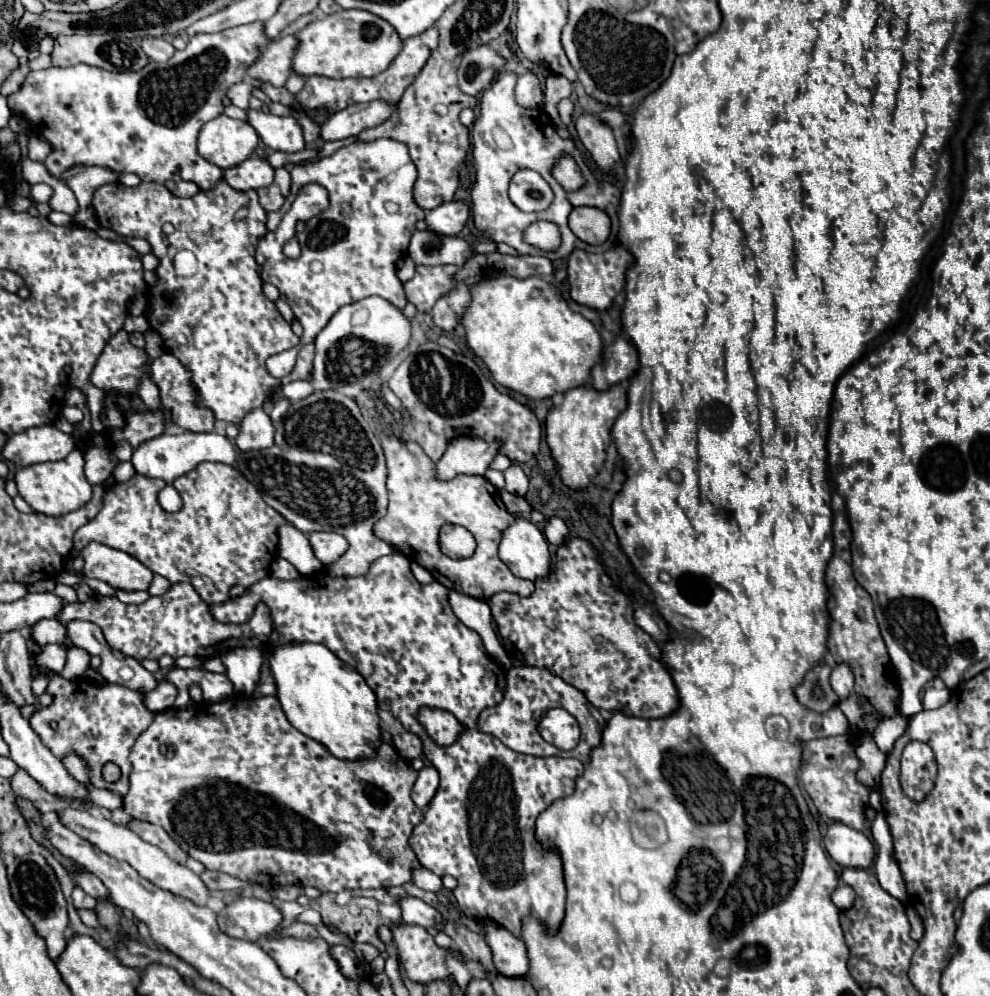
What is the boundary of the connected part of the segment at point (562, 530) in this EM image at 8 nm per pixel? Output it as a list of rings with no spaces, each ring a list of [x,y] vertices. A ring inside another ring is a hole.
[[[550,517],[548,521],[546,521],[546,525],[544,525],[544,537],[546,537],[546,541],[548,543],[552,543],[552,545],[560,545],[566,537],[568,537],[568,527],[566,527],[566,523],[560,519],[560,517]]]

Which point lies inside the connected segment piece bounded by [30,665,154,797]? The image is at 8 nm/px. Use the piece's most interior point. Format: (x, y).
(100, 723)

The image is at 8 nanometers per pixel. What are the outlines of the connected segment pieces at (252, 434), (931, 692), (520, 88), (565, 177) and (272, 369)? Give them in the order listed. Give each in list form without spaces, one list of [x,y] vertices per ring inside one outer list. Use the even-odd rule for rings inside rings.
[[[254,409],[240,423],[240,433],[236,437],[238,451],[260,451],[274,443],[274,425],[262,409]]]
[[[930,687],[924,693],[924,709],[938,709],[938,707],[942,707],[942,703],[948,703],[948,699],[950,699],[950,689],[938,691],[938,689]]]
[[[526,73],[518,79],[514,95],[516,95],[516,103],[520,107],[542,109],[542,87],[540,87],[540,79],[534,73]]]
[[[564,155],[552,171],[554,171],[556,181],[558,181],[566,191],[576,191],[578,187],[584,185],[584,179],[582,179],[580,171],[576,169],[574,159],[568,157],[568,155]]]
[[[292,347],[292,349],[284,351],[284,353],[278,353],[278,355],[268,357],[268,361],[266,361],[268,373],[270,373],[272,377],[286,377],[286,375],[292,371],[294,363],[296,363],[298,351],[300,351],[298,347]]]

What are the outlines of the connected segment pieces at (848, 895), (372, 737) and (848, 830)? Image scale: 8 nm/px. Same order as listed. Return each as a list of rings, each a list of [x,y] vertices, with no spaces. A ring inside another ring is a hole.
[[[840,885],[840,887],[832,893],[832,903],[834,903],[840,911],[846,911],[846,909],[852,907],[854,897],[856,897],[856,893],[854,893],[854,889],[852,889],[850,885]]]
[[[320,643],[280,645],[270,653],[268,665],[276,681],[276,697],[282,705],[282,711],[300,733],[328,747],[328,751],[338,759],[366,759],[376,755],[376,747],[380,745],[380,719],[376,695],[358,671],[354,671],[350,665],[346,665]]]
[[[832,823],[824,837],[828,855],[842,867],[868,869],[874,863],[874,843],[862,833],[844,823]]]

